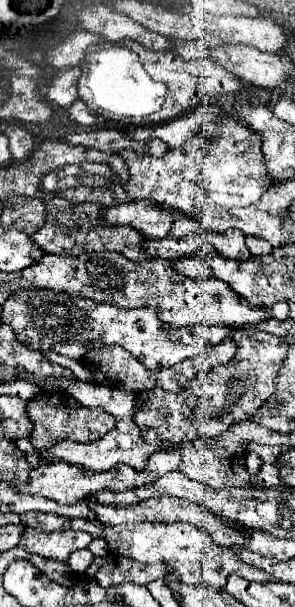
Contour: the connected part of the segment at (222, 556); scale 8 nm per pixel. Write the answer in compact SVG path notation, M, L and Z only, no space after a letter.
M27 512L25 514L27 516L27 524L25 526L31 526L31 528L35 528L35 530L41 530L41 532L53 532L53 530L68 530L72 528L73 530L83 530L85 532L89 532L93 538L105 538L107 540L107 544L109 544L109 548L111 548L111 552L113 554L117 554L117 556L123 556L123 558L133 558L135 562L145 562L145 564L153 564L153 562L165 562L169 568L173 568L173 572L181 578L189 578L189 580L193 580L193 578L197 578L199 580L199 586L205 586L205 588L211 588L211 590L219 590L219 588L223 588L225 586L225 580L227 580L227 576L231 574L231 572L235 572L237 576L241 576L241 578L247 578L247 580L257 580L257 582L273 582L273 576L269 576L269 574L265 574L265 572L261 572L261 570L257 570L257 568L253 568L253 566L247 566L247 564L243 564L237 556L235 556L235 548L221 548L221 546L215 546L213 544L213 540L209 538L209 534L207 532L203 532L201 528L197 528L197 526L193 526L193 524L185 524L185 522L175 522L175 524L147 524L147 522L135 522L135 524L121 524L121 526L101 526L101 522L91 522L91 520L85 520L85 522L78 522L78 519L87 519L87 518L65 518L61 516L55 516L55 514L45 514L45 512Z

